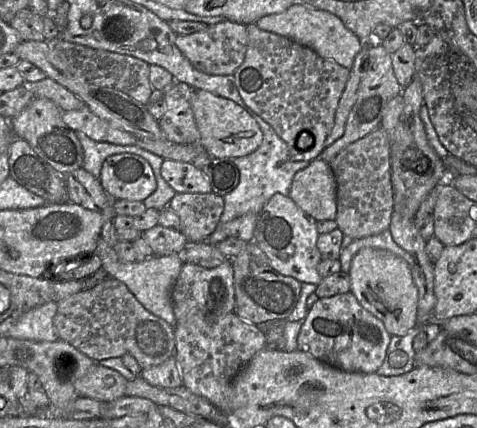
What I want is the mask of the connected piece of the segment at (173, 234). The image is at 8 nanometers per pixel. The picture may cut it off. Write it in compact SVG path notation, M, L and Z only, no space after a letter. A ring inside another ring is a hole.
M161 225L144 231L141 237L151 247L154 256L182 254L188 246L188 240L181 231Z

